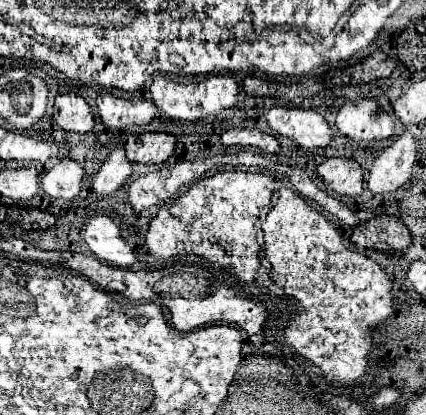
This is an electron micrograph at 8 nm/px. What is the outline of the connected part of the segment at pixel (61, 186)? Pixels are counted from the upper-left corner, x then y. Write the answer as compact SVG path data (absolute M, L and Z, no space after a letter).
M61 160L53 170L49 170L41 182L43 190L51 198L71 200L79 194L85 170L75 160Z

